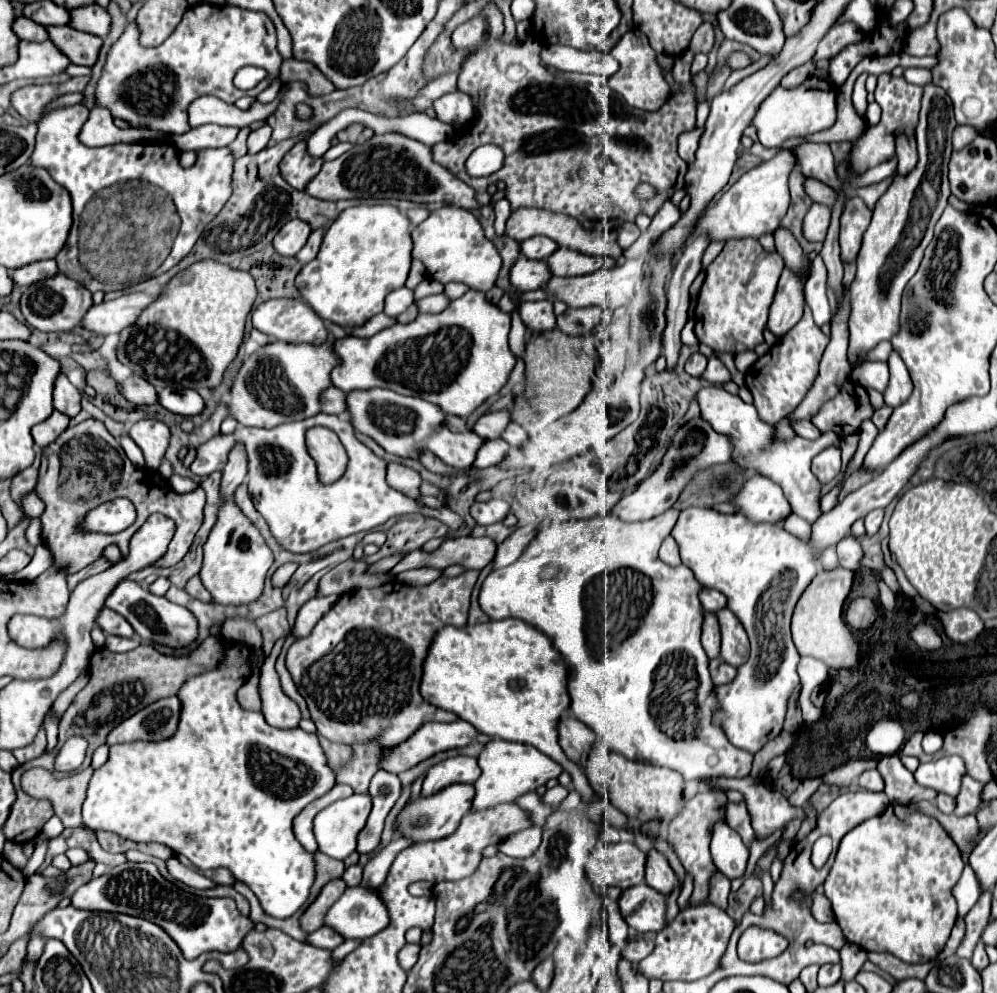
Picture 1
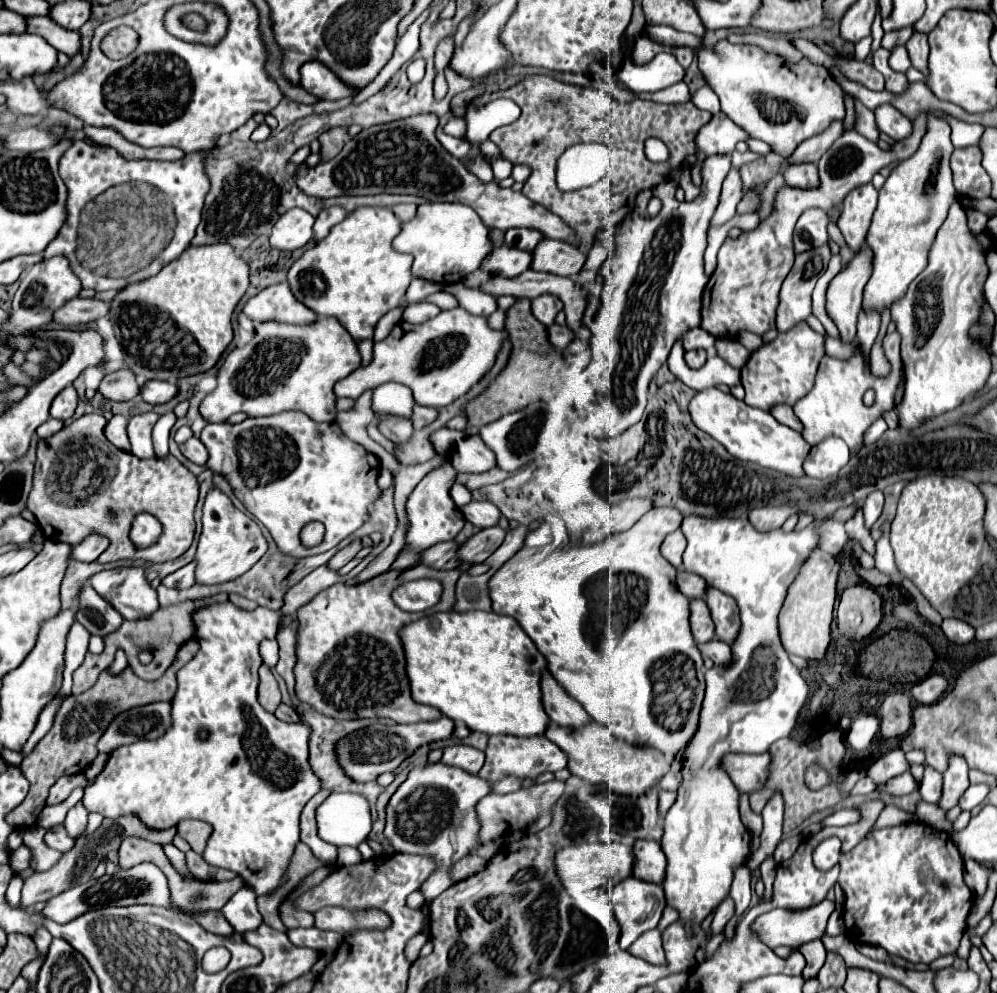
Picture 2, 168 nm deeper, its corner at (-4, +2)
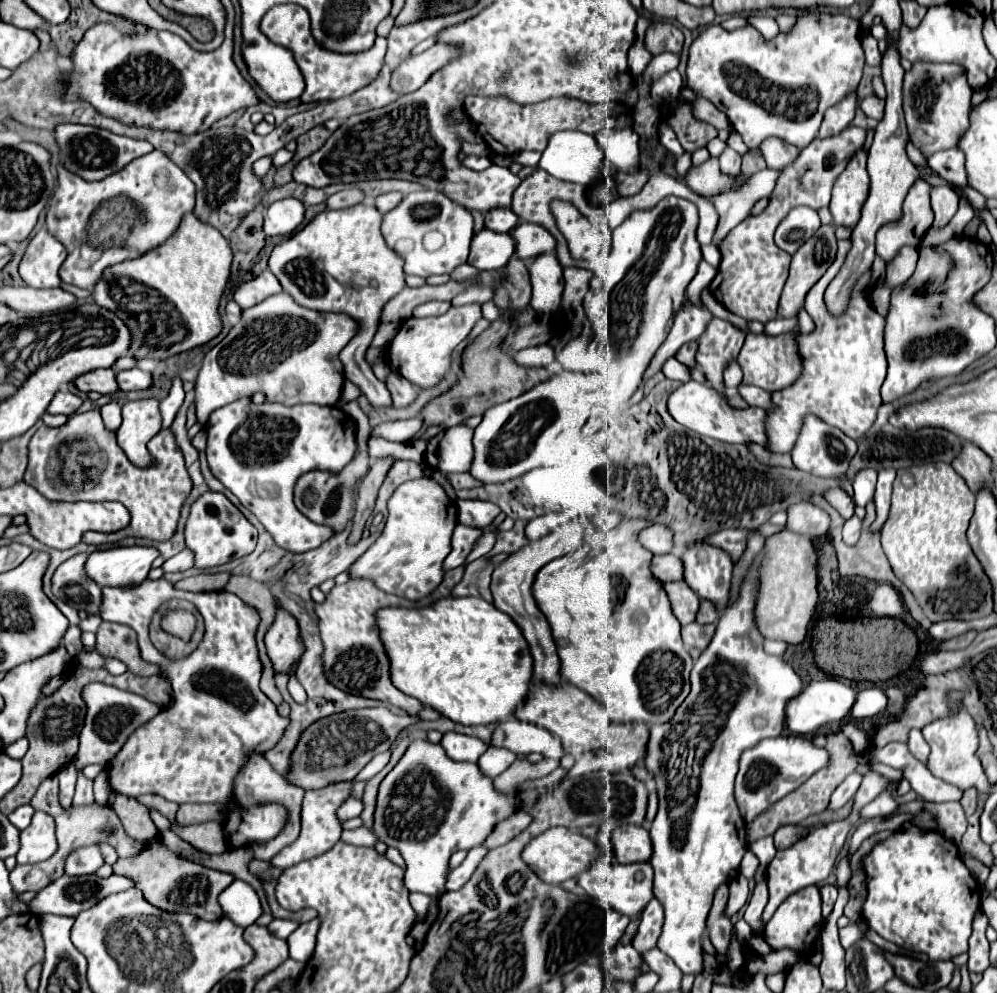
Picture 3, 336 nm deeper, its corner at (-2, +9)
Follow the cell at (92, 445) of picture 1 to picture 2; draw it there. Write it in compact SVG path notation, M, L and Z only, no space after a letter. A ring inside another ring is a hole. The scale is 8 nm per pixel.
M85 414L63 426L55 436L37 442L37 470L27 500L27 510L37 518L47 540L77 544L89 532L99 532L113 542L113 560L143 558L167 562L179 558L193 542L193 510L199 496L197 478L173 456L141 460L115 448L103 434L107 420ZM139 512L157 516L163 526L157 544L139 550L129 540L131 522Z

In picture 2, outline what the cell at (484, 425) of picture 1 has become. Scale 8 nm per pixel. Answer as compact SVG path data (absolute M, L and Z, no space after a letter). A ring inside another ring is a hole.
M447 428L435 430L435 432L429 436L429 440L431 440L435 452L439 452L439 454L445 454L447 450L451 450L451 446L455 446L455 442L459 442L461 438L465 438L463 432L447 430Z

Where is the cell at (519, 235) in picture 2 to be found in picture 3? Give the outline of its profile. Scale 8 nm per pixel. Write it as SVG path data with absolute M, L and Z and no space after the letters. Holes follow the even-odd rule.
M499 209L495 213L485 213L485 227L497 233L511 233L521 219L511 209Z

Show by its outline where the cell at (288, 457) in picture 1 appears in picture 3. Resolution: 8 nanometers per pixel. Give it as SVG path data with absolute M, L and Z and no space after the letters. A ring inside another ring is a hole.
M239 399L231 405L225 405L223 409L217 409L211 413L207 425L207 461L211 467L211 473L241 501L243 507L247 507L261 525L271 533L273 541L293 553L303 553L309 549L319 547L323 541L329 541L333 537L333 527L315 525L311 519L307 519L293 503L293 487L297 479L303 473L309 471L331 471L333 475L341 473L357 455L357 441L355 441L355 421L341 411L335 409L323 409L319 405L271 405L261 403L255 405L249 399Z

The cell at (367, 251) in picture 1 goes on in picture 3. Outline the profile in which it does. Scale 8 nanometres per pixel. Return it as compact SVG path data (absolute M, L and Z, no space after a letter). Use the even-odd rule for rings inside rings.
M359 203L349 209L341 209L341 211L323 211L305 229L301 229L291 239L283 241L281 245L277 245L273 249L271 259L269 259L269 269L279 279L283 289L299 305L315 309L315 311L347 313L359 323L357 337L353 337L353 341L341 353L341 361L345 365L345 377L349 381L353 381L361 389L361 393L365 393L365 397L369 399L369 403L373 407L393 407L389 389L373 375L371 367L365 361L365 351L371 345L371 341L379 329L379 323L381 323L379 315L381 315L385 303L389 299L393 299L397 293L401 293L401 289L405 287L403 259L393 249L389 249L387 243L383 241L381 223L383 223L383 215L379 213L379 209L375 205Z

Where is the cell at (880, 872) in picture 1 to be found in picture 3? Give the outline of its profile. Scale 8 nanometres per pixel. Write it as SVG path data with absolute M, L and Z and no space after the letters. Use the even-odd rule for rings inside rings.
M911 825L909 829L899 829L885 841L879 841L873 851L861 859L861 865L867 877L867 897L861 909L861 917L871 931L907 951L927 953L933 961L945 961L959 953L967 953L971 921L981 907L981 885L975 881L975 877L971 877L965 863L961 863L959 849L953 841L945 839L939 831L923 831Z

